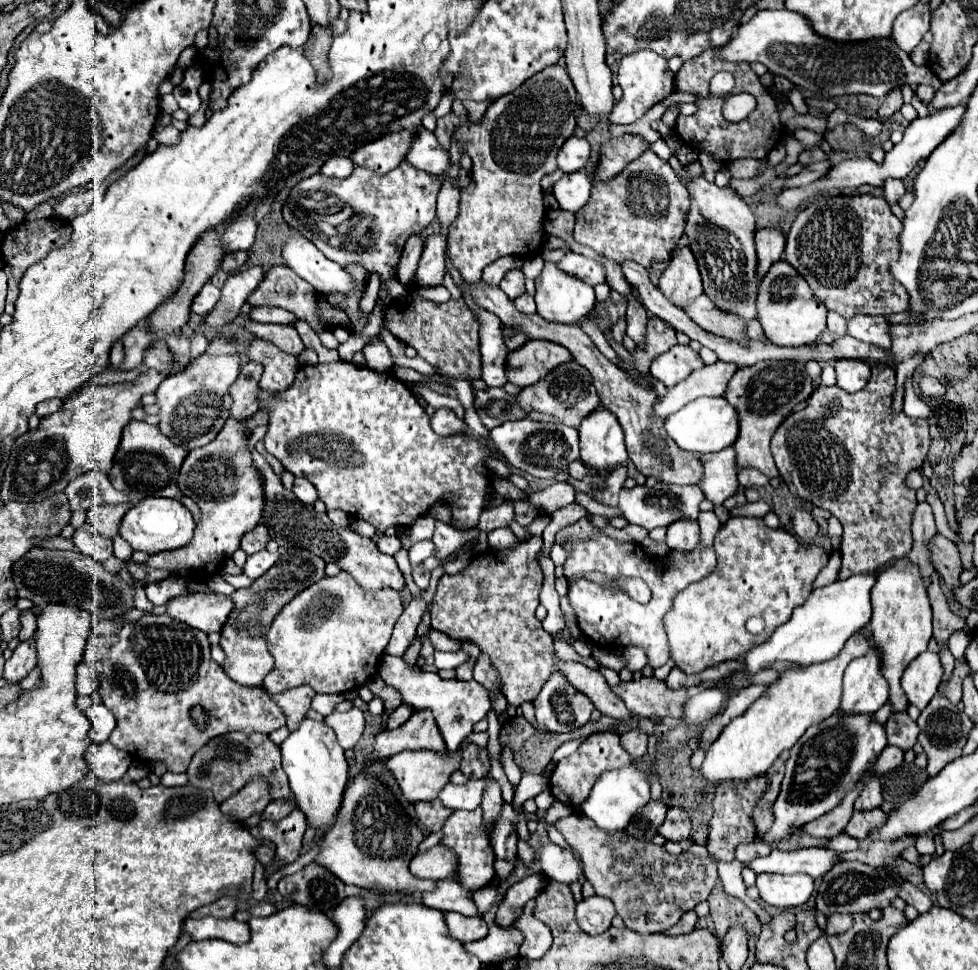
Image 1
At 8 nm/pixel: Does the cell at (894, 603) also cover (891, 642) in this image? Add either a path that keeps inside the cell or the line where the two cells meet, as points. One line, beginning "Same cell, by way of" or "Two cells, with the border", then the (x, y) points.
Same cell, by way of (903, 603), (908, 633)

